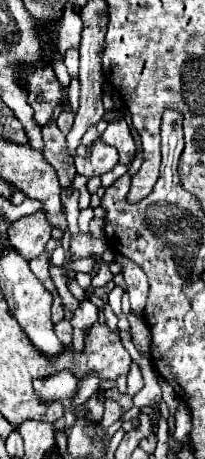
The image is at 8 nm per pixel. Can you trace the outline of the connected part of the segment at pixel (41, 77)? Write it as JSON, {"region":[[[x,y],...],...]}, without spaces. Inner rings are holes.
{"region":[[[28,66],[24,70],[16,70],[16,82],[28,92],[28,104],[34,108],[36,124],[48,124],[52,110],[64,94],[54,70],[48,70],[48,66]]]}

